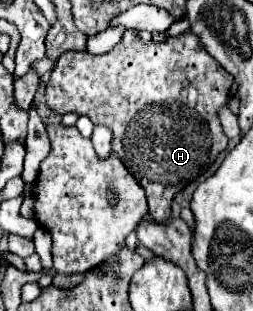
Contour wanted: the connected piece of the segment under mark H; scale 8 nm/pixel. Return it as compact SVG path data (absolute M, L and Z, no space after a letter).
M128 29L124 35L122 35L122 41L106 55L90 55L88 51L68 51L64 53L58 61L56 61L56 67L52 69L52 75L50 75L50 81L46 83L46 105L56 113L56 115L64 115L64 113L78 113L78 115L86 115L92 119L94 125L108 125L114 133L114 139L112 139L112 149L116 153L116 157L120 157L120 161L124 161L126 169L136 177L136 181L144 187L146 191L146 197L148 197L148 215L158 221L158 223L164 223L170 219L170 203L174 199L174 195L178 191L182 191L190 181L194 181L198 175L202 175L218 157L218 153L222 153L228 145L228 137L224 135L222 131L222 125L220 125L220 117L218 117L218 111L220 107L226 105L228 101L228 93L230 93L230 87L232 87L234 79L232 75L200 45L200 39L194 35L194 33L184 33L184 35L178 35L178 37L168 37L166 41L162 43L154 43L154 41L142 41L138 37L136 31Z

